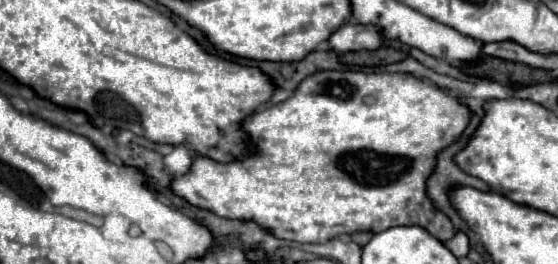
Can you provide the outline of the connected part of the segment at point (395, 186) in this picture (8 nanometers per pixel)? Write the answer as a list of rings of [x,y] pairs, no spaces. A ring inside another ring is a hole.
[[[324,70],[308,76],[292,98],[258,110],[244,122],[244,130],[256,146],[252,158],[222,164],[196,156],[190,172],[174,178],[172,190],[218,216],[256,220],[284,240],[320,244],[342,234],[376,234],[390,226],[416,224],[446,242],[454,236],[454,226],[428,198],[426,182],[438,164],[438,152],[460,140],[470,120],[472,112],[466,104],[418,76]]]

